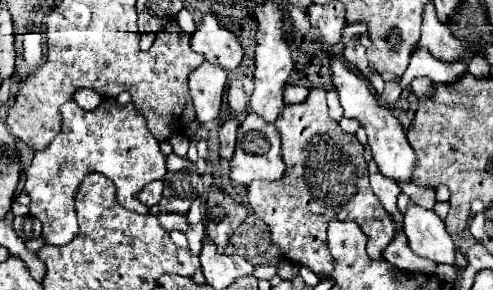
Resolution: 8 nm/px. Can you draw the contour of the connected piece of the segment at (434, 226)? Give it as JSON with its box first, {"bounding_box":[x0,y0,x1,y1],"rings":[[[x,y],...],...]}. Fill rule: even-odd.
{"bounding_box":[404,203,456,265],"rings":[[[410,203],[404,215],[404,233],[416,255],[432,259],[434,263],[454,265],[456,245],[446,233],[444,221],[434,211]]]}

